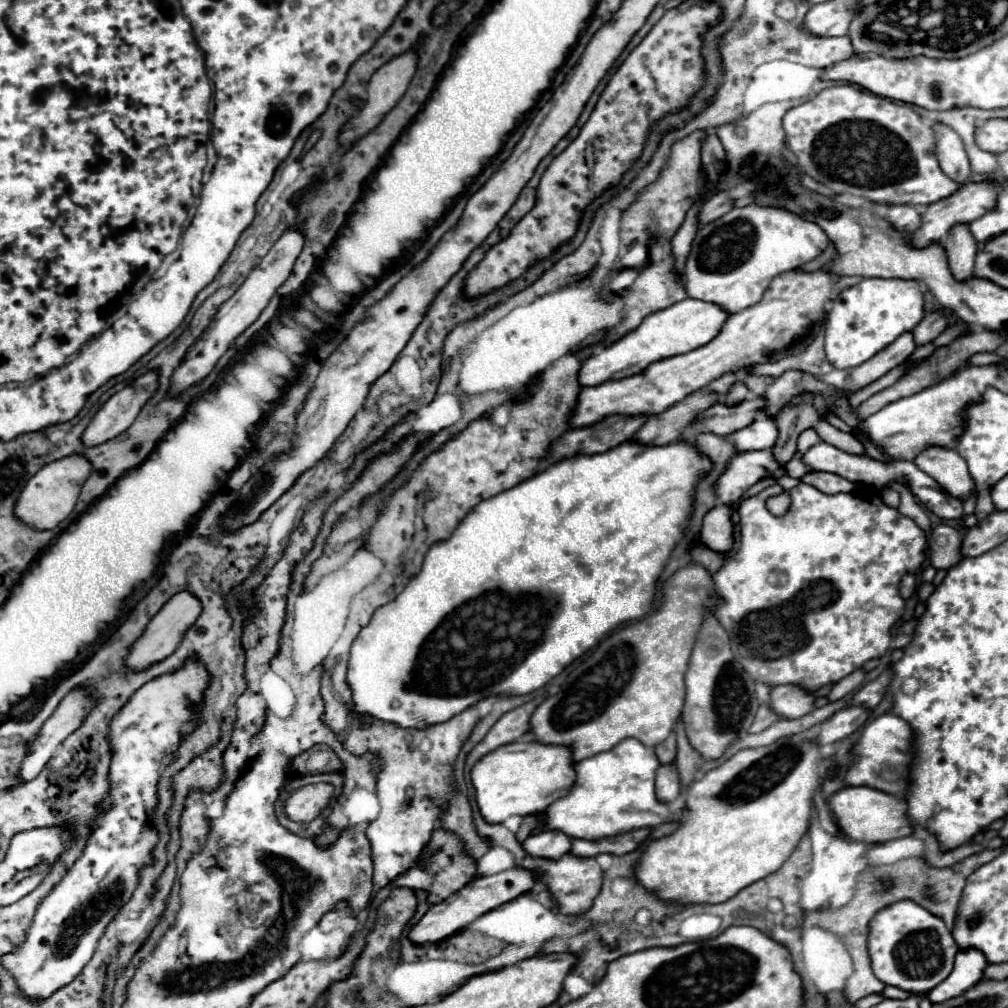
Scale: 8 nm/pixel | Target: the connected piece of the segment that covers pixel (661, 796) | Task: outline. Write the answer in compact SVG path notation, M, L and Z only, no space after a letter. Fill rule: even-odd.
M660 766L656 772L656 798L664 804L676 800L680 796L680 778L676 768L670 766Z

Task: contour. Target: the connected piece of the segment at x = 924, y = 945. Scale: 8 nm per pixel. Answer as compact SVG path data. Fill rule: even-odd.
M900 900L878 910L868 924L868 956L872 962L874 976L888 986L896 986L900 990L910 992L910 996L928 994L934 986L946 980L954 966L954 952L958 952L958 948L956 944L952 944L952 934L946 928L944 920L912 900Z

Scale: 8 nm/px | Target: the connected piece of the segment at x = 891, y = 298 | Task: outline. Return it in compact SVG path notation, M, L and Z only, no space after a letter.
M862 278L862 282L858 282L852 288L846 288L832 302L832 310L828 312L828 318L826 318L826 340L824 340L826 358L834 368L840 368L840 370L860 366L862 362L878 354L882 348L892 344L900 334L910 332L922 318L924 318L924 296L916 280Z

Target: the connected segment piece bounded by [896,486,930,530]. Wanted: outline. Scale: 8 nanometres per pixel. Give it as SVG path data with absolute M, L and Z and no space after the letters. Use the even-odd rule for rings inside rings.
M900 486L900 488L896 488L896 490L900 492L898 512L904 514L904 516L908 516L908 518L912 518L922 530L930 530L930 520L928 520L924 508L914 500L914 496L910 494L910 490L904 488L904 486Z

